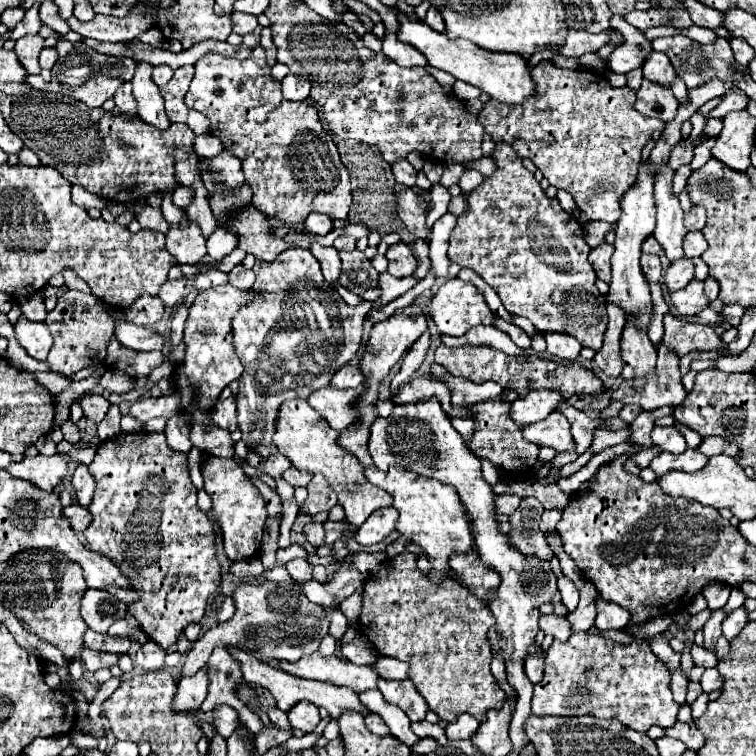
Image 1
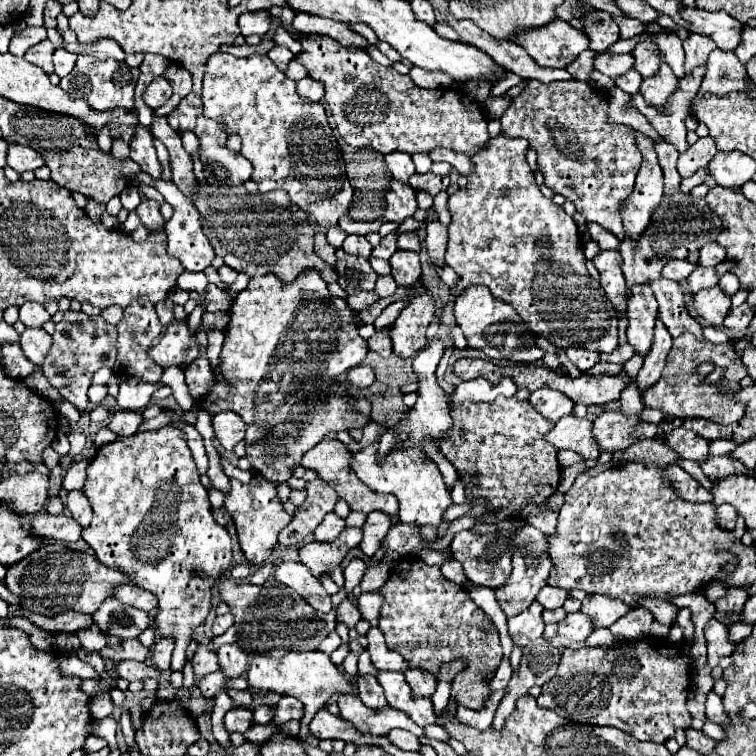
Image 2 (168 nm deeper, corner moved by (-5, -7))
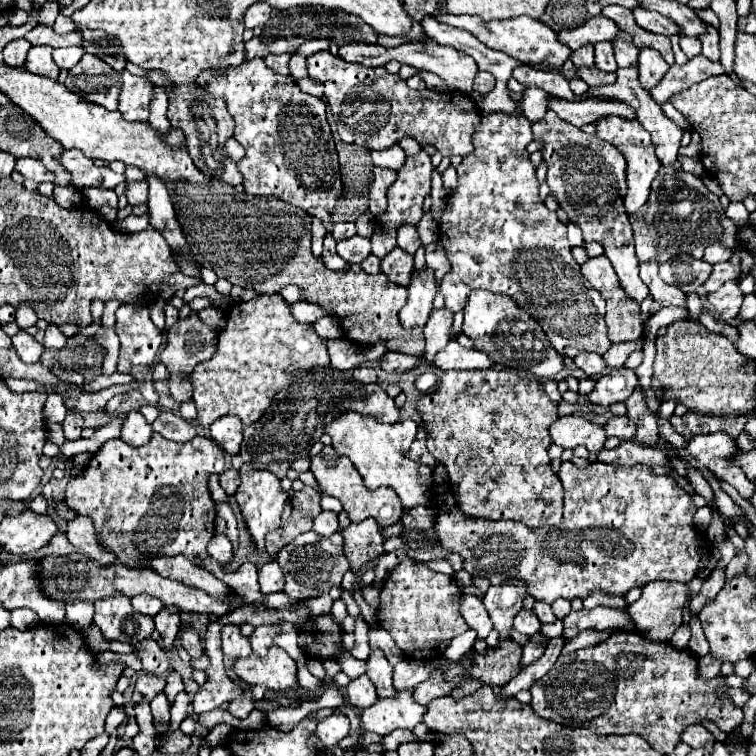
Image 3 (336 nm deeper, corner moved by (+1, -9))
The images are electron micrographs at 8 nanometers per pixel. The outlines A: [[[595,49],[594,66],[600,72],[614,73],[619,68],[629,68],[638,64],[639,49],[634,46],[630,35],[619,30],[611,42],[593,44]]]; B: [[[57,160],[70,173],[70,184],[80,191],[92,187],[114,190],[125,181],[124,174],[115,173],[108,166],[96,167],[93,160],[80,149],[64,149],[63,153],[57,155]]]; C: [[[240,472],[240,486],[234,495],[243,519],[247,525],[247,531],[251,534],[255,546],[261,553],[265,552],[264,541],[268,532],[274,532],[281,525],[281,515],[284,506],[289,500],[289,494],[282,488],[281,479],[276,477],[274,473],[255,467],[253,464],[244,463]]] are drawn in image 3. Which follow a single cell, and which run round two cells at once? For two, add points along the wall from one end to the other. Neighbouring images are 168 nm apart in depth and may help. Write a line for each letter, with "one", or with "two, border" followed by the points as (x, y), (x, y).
A: two, border (611, 41), (614, 60), (619, 67)
B: one
C: one

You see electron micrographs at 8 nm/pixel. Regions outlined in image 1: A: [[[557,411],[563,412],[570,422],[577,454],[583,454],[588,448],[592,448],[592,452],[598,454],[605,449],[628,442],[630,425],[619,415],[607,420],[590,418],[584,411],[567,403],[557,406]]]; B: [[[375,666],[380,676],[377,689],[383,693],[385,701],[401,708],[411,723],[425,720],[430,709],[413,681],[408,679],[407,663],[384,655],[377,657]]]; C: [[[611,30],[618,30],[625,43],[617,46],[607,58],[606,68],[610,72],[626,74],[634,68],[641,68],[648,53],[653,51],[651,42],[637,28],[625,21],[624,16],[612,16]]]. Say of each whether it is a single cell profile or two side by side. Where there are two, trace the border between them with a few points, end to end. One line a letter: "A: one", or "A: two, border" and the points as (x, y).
A: two, border (629, 427), (616, 430), (599, 428), (594, 433), (591, 447)
B: two, border (380, 678), (394, 679), (407, 679)
C: one

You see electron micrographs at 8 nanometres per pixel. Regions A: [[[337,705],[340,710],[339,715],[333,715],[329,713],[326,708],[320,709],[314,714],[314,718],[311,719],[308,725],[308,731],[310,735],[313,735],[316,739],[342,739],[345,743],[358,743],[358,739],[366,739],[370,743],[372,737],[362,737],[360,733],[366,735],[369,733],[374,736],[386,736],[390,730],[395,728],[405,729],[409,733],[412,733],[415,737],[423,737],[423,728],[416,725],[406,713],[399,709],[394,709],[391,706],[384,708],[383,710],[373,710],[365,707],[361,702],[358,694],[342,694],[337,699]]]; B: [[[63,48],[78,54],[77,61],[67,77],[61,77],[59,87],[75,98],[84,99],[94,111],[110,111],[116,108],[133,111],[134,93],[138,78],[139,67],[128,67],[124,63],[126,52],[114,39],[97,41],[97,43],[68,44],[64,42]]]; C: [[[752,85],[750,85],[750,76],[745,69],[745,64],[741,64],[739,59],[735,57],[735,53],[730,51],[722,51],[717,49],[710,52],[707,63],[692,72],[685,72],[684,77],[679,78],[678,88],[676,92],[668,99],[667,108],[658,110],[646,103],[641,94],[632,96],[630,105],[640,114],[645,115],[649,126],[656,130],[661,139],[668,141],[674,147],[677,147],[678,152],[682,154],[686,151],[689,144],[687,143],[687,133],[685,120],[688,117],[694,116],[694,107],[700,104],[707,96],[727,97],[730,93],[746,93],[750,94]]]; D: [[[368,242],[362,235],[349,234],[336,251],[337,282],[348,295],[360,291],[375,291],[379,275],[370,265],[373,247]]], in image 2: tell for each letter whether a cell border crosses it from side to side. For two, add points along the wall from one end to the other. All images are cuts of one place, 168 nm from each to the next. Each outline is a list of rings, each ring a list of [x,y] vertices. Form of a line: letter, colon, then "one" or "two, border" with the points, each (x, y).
A: two, border (338, 716), (349, 722), (360, 732)
B: two, border (78, 54), (88, 54), (100, 59), (116, 58), (123, 62)
C: two, border (705, 65), (701, 83), (689, 103), (689, 116)
D: two, border (341, 248), (349, 254), (368, 258)

